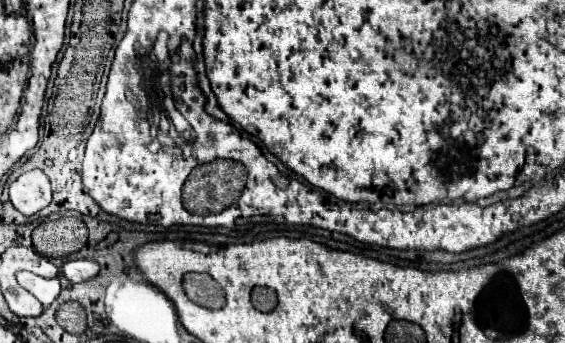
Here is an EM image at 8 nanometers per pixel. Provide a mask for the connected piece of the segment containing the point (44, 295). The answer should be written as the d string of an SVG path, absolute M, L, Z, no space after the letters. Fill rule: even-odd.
M18 271L16 273L16 279L18 283L30 291L44 307L50 307L50 303L58 297L60 293L60 277L52 277L52 279L46 279L46 277L40 277L36 273L30 273L30 271Z

